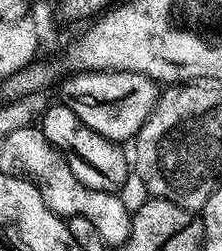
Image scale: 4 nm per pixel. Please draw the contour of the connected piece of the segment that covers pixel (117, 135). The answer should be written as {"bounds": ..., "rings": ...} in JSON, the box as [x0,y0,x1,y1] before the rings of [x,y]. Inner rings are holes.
{"bounds":[62,71,161,145],"rings":[[[85,71],[64,78],[62,83],[62,106],[73,109],[89,129],[120,145],[126,144],[126,139],[127,142],[134,140],[161,94],[160,84],[155,80],[132,71]]]}

